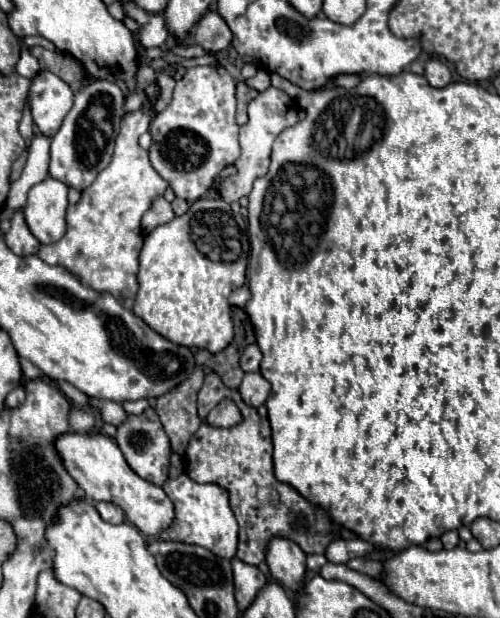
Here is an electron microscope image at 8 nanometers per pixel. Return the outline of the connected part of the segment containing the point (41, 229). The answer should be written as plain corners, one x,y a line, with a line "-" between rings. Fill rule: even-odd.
45,178
29,190
25,222
33,236
41,244
53,244
65,234
65,210
67,210
69,186
55,178

